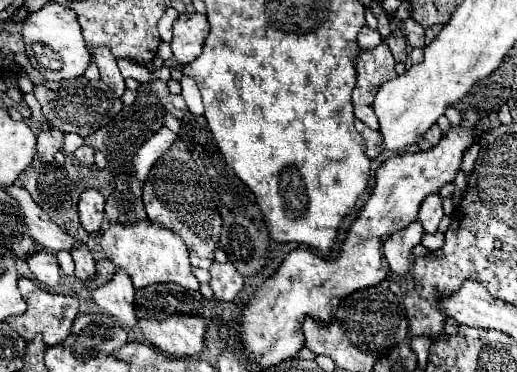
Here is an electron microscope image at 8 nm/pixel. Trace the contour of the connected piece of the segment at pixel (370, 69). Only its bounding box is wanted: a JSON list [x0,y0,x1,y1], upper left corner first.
[352,43,396,129]

